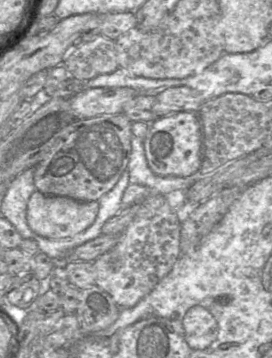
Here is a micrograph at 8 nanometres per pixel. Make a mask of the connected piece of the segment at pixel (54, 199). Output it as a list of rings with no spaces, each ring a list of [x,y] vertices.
[[[34,191],[26,208],[26,222],[39,236],[65,238],[91,226],[98,214],[98,201],[77,201],[65,196]]]

